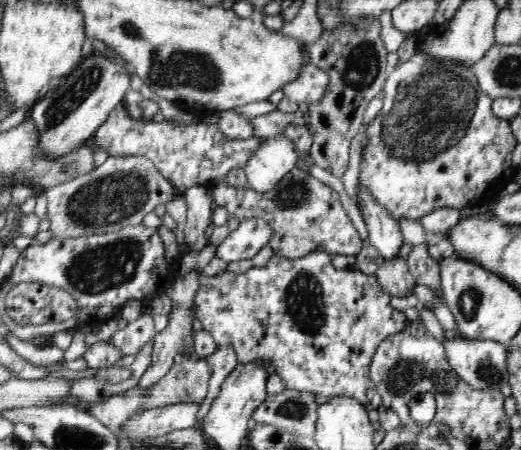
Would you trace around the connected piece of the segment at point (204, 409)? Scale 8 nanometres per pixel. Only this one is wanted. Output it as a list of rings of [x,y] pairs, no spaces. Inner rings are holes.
[[[220,347],[214,354],[206,357],[205,360],[210,365],[212,374],[210,374],[207,395],[200,402],[200,410],[196,413],[197,417],[203,420],[212,405],[212,401],[217,397],[221,384],[239,363],[236,353],[232,351],[232,347]]]

